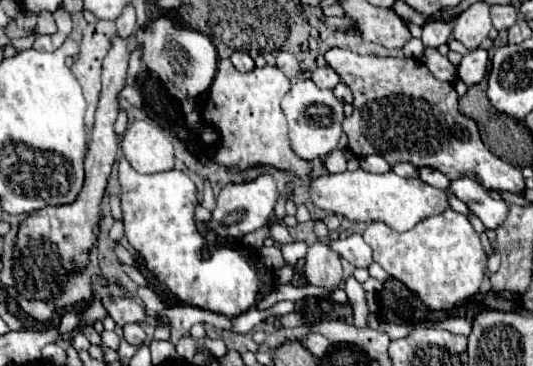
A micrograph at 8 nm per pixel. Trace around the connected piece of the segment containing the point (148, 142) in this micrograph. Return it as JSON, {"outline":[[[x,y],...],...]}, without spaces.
{"outline":[[[132,122],[122,138],[122,150],[130,166],[140,174],[154,174],[174,168],[174,146],[166,134],[144,122]]]}

